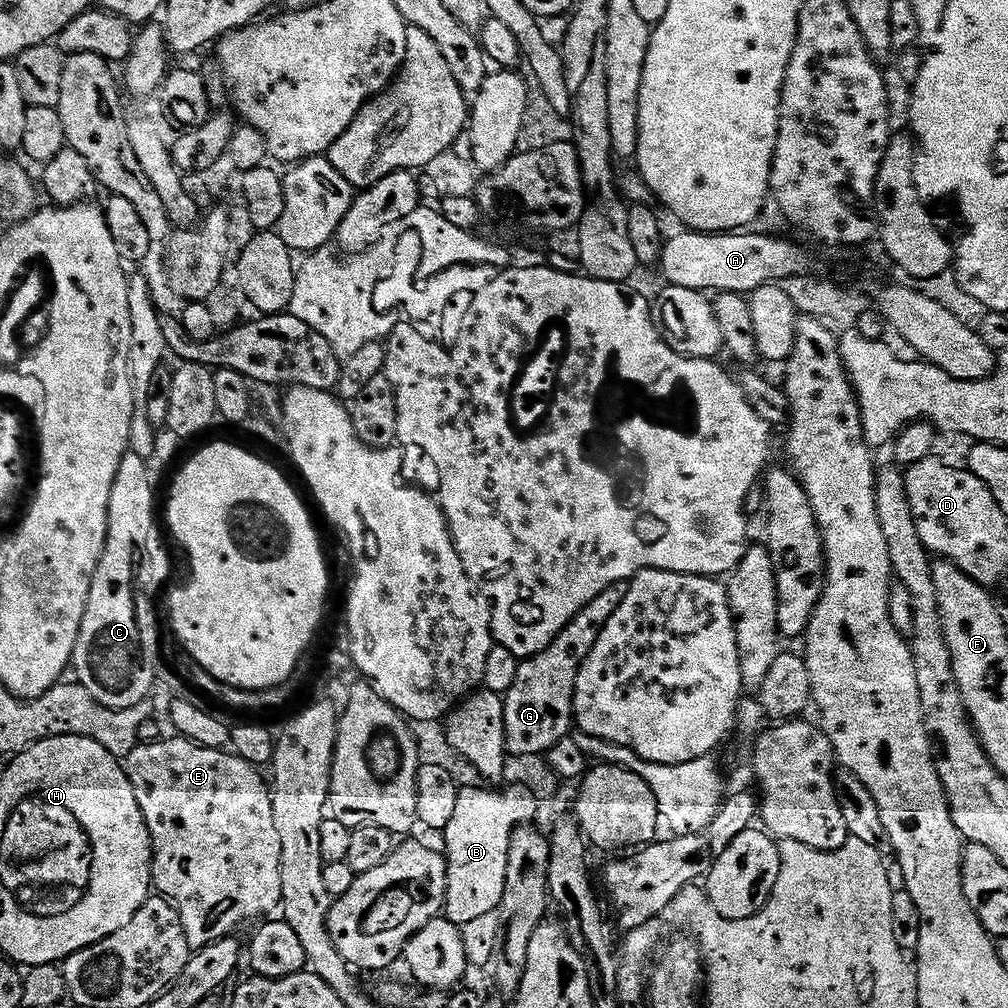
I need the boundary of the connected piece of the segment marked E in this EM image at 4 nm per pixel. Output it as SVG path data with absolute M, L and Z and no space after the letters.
M161 738L156 743L137 743L134 751L126 758L126 771L134 786L138 806L146 818L146 826L150 830L150 838L152 839L152 887L180 915L180 921L184 927L184 937L189 949L199 950L216 940L231 937L235 933L232 931L239 924L246 923L247 920L257 919L256 921L259 921L261 918L267 917L269 915L267 912L280 904L280 895L282 894L282 842L278 838L278 826L274 826L272 794L269 785L267 783L264 785L263 778L256 773L259 772L257 765L248 764L241 756L228 750L204 748L190 740L175 739Z

